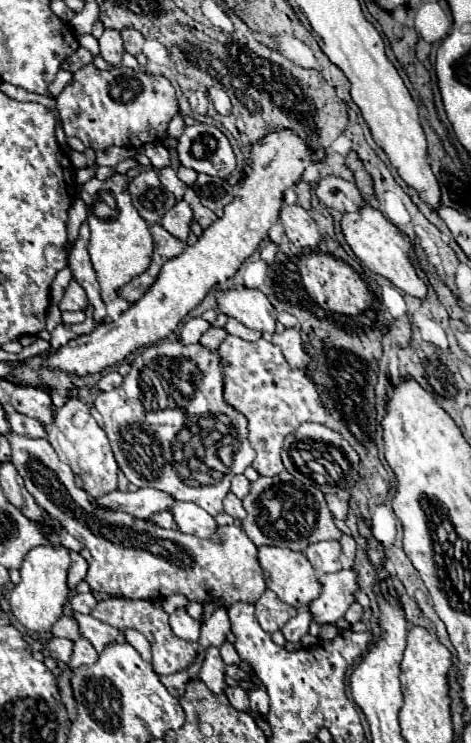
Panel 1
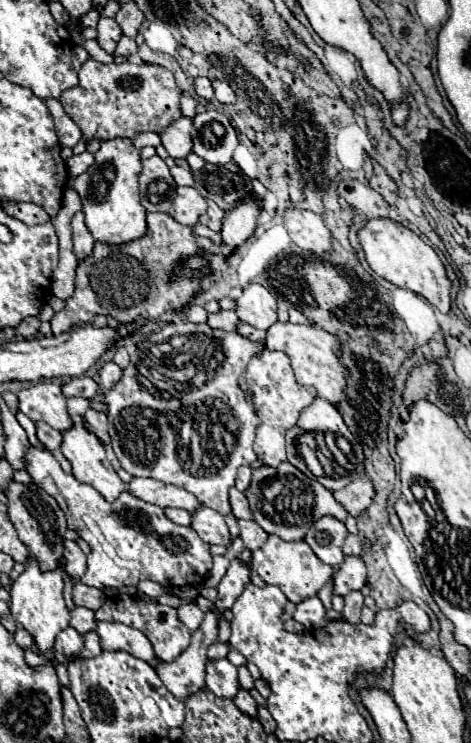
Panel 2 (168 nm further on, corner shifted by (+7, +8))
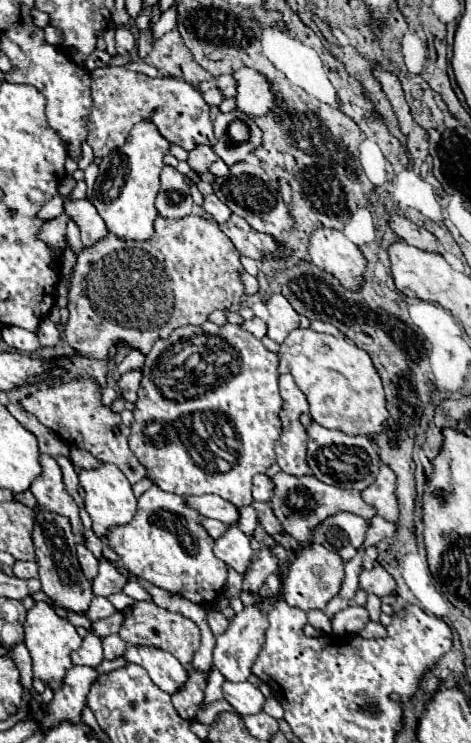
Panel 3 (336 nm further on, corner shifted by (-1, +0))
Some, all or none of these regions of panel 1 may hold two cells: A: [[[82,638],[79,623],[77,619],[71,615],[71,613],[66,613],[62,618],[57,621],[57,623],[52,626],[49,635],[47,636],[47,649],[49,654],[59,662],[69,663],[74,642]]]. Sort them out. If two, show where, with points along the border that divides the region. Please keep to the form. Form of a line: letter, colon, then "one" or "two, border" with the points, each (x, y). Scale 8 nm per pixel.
A: two, border (48, 636), (67, 637), (73, 642)

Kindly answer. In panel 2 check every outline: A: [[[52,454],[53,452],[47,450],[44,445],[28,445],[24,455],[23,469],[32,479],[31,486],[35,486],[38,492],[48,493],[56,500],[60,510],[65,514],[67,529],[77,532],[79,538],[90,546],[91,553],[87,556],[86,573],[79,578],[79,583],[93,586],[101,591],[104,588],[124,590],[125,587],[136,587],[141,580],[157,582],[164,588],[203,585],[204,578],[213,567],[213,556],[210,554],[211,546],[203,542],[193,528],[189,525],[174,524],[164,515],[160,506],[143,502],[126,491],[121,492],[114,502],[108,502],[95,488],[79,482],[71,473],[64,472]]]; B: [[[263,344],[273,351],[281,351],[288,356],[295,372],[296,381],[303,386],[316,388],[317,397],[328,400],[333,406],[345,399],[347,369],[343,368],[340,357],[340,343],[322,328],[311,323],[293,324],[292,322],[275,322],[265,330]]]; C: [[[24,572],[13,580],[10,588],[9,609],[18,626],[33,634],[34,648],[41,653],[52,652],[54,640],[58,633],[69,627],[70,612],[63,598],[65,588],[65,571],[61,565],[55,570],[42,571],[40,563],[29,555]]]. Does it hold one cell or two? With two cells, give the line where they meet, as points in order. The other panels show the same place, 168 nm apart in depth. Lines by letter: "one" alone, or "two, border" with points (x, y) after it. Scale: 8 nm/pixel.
A: one
B: one
C: one

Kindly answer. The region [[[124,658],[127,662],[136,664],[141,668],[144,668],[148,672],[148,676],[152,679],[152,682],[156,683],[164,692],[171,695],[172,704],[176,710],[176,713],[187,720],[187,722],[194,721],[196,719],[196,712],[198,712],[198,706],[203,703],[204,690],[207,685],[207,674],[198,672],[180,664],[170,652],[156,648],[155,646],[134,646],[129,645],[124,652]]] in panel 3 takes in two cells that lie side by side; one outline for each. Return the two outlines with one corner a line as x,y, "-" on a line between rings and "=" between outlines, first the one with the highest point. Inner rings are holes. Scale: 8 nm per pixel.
129,645
123,656
127,662
144,668
152,682
170,695
188,681
189,667
161,648
=
189,668
188,681
185,681
178,692
171,695
171,701
176,713
178,713
183,720
191,722
196,719
198,706
203,703
207,677
206,673

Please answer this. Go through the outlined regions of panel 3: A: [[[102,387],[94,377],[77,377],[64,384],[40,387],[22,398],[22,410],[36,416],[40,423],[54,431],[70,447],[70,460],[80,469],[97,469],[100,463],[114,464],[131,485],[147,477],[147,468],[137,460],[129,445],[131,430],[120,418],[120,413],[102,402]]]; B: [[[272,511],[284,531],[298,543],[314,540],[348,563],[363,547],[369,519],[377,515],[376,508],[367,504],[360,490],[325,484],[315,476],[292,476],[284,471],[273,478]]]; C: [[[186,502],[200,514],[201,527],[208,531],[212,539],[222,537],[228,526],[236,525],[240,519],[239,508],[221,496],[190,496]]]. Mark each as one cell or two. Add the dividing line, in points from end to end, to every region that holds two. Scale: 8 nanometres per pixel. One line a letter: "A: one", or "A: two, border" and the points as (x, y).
A: two, border (70, 448), (74, 446), (85, 449), (101, 462)
B: two, border (368, 519), (350, 511), (338, 511), (334, 515), (329, 515), (314, 529), (314, 539)
C: two, border (202, 518), (204, 516), (211, 517), (228, 525)

